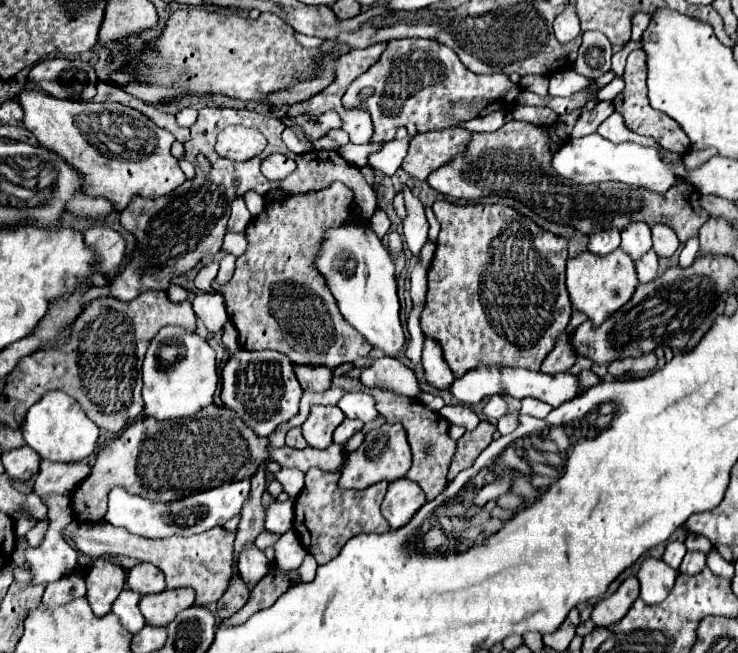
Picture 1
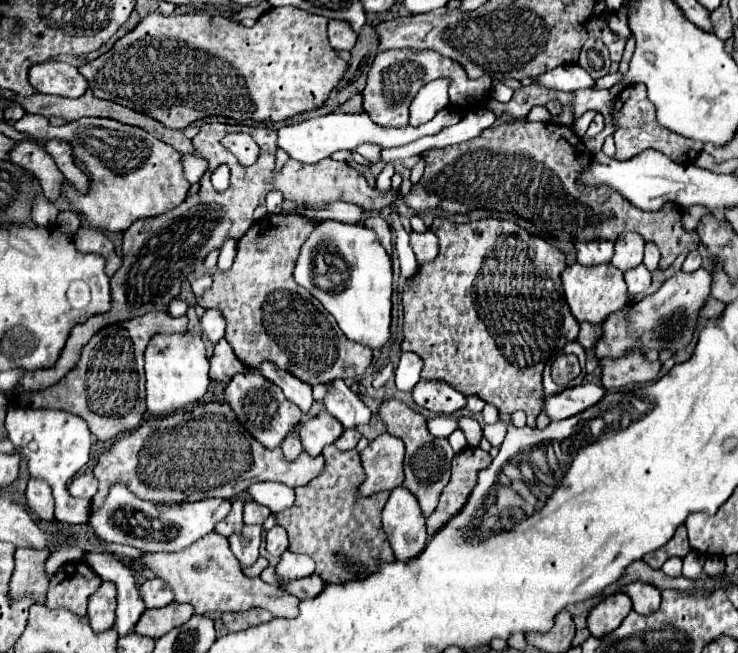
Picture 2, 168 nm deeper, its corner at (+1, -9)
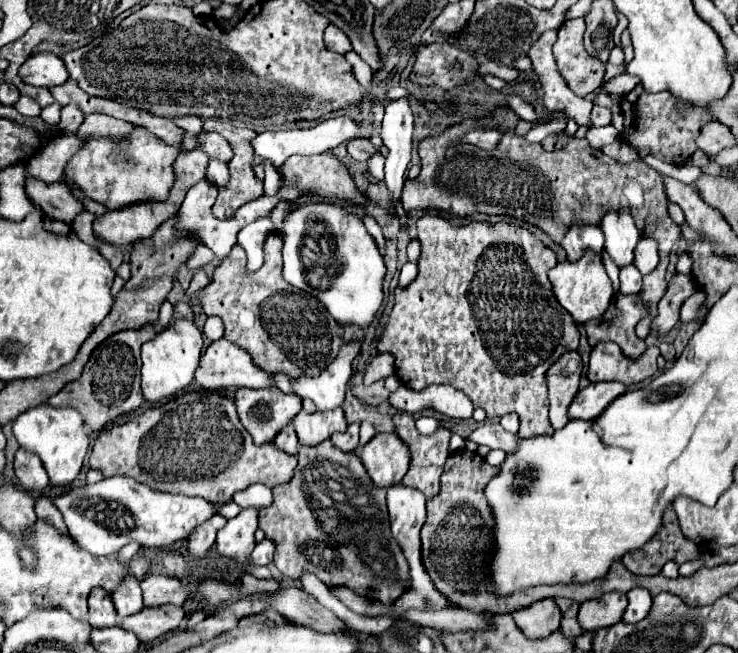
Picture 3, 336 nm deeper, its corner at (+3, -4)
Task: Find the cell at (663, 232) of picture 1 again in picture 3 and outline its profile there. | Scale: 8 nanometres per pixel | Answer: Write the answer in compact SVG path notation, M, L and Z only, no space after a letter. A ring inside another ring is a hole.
M642 238L636 244L634 250L634 262L632 262L642 276L650 274L658 266L658 244L652 238Z

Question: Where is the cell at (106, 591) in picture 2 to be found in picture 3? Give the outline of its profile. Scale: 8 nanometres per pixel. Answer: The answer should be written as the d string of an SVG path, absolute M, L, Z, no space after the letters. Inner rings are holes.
M94 588L90 598L90 614L88 614L88 624L92 628L110 628L110 626L118 626L118 618L116 618L116 608L112 602L110 592L106 592L104 588Z

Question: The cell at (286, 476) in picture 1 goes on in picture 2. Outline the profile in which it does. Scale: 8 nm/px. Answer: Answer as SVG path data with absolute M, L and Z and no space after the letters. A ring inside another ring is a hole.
M264 481L254 483L248 489L248 493L252 499L256 499L256 503L270 507L272 513L280 513L280 511L292 507L296 501L294 489L288 485L282 485L282 483L264 483Z

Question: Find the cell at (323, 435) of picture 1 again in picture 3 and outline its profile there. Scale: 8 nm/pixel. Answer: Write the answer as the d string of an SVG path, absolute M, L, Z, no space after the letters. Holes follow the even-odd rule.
M342 408L328 412L314 412L314 414L300 412L292 424L296 428L298 442L304 446L316 446L328 440L334 432L344 432L348 428Z

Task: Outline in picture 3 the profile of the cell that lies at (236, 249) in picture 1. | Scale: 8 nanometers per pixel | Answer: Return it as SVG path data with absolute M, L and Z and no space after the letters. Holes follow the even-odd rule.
M198 246L198 248L194 250L194 254L186 260L186 266L188 266L190 270L198 270L198 268L204 268L206 264L210 264L212 260L214 260L214 254L208 252L206 246Z

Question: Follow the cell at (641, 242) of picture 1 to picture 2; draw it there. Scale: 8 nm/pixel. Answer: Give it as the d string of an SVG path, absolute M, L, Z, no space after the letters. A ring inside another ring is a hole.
M624 233L616 241L612 263L620 271L628 271L628 269L638 267L642 263L642 257L644 257L644 245L646 243L644 243L644 239L638 233Z

